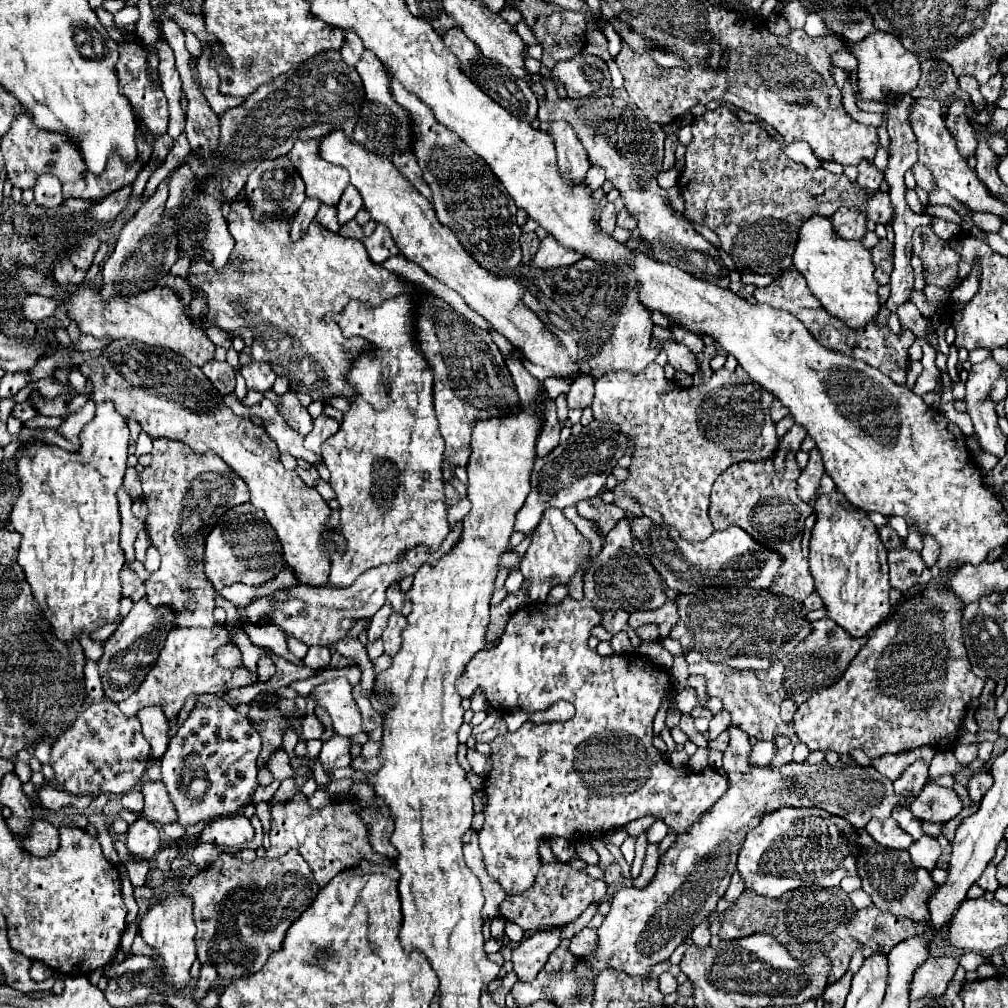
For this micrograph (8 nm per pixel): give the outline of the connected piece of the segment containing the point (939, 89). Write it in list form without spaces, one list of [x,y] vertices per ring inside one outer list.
[[[925,60],[921,64],[921,80],[919,86],[913,90],[913,98],[937,98],[945,100],[955,96],[959,90],[957,76],[947,62],[941,60]]]

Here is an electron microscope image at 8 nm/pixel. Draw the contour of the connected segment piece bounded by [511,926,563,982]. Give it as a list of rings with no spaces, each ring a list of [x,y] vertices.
[[[555,926],[549,930],[539,930],[533,936],[527,936],[519,946],[513,950],[513,970],[517,972],[519,980],[533,982],[537,972],[545,966],[549,954],[561,944],[563,926]]]

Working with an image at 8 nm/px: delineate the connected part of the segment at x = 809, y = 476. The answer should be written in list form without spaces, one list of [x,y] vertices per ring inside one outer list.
[[[813,448],[809,452],[809,464],[807,468],[801,472],[799,480],[797,480],[797,494],[805,500],[805,502],[811,502],[813,494],[817,492],[819,488],[819,480],[823,476],[823,466],[821,466],[821,454],[817,454],[817,448]]]

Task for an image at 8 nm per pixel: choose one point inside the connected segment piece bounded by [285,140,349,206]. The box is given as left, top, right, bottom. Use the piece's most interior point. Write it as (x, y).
(323, 181)

